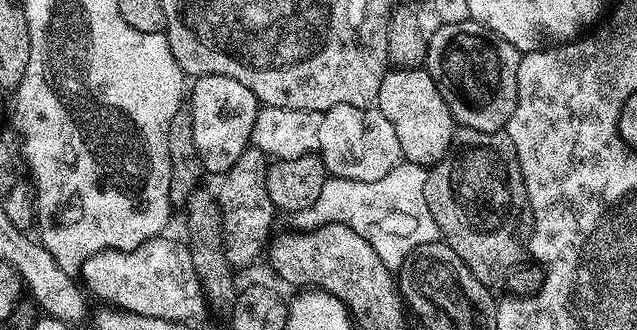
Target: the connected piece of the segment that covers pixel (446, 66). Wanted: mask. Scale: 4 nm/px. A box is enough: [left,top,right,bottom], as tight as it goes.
[425,19,520,132]

